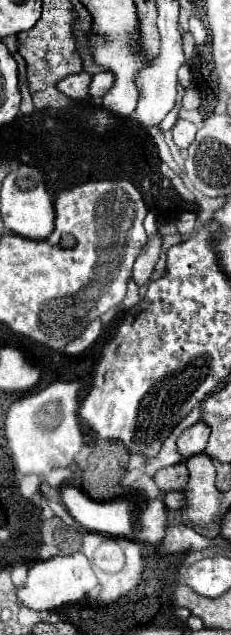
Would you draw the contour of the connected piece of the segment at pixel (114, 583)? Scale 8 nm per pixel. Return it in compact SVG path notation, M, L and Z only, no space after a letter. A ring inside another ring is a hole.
M116 538L116 544L124 552L124 566L120 572L114 572L114 574L102 572L102 576L100 576L102 592L98 596L100 604L108 604L108 602L118 600L120 596L130 592L140 582L140 574L142 574L142 546L140 546L140 542L128 540L128 538Z

